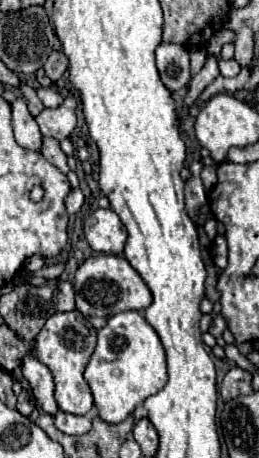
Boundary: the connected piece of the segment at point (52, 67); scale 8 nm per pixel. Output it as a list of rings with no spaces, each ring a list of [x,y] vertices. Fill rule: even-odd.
[[[54,50],[48,56],[48,60],[44,64],[44,70],[46,70],[46,74],[48,74],[48,78],[52,82],[56,82],[56,80],[62,78],[62,74],[68,70],[68,58],[62,54],[62,50]]]

